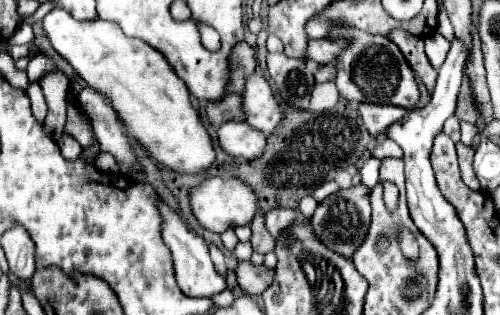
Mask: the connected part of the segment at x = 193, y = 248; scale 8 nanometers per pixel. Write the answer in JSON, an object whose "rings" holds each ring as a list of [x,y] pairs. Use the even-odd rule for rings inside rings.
{"rings":[[[159,198],[159,206],[163,208],[163,228],[161,228],[161,236],[163,236],[163,242],[167,244],[167,248],[171,250],[171,260],[173,260],[173,268],[175,268],[175,282],[179,284],[181,292],[185,296],[191,296],[191,298],[201,298],[201,296],[207,296],[209,298],[209,296],[221,292],[227,284],[225,284],[225,278],[221,278],[215,272],[213,262],[209,258],[209,252],[207,252],[205,240],[199,238],[197,234],[193,234],[181,222],[181,218],[177,216],[177,212],[163,198]]]}

